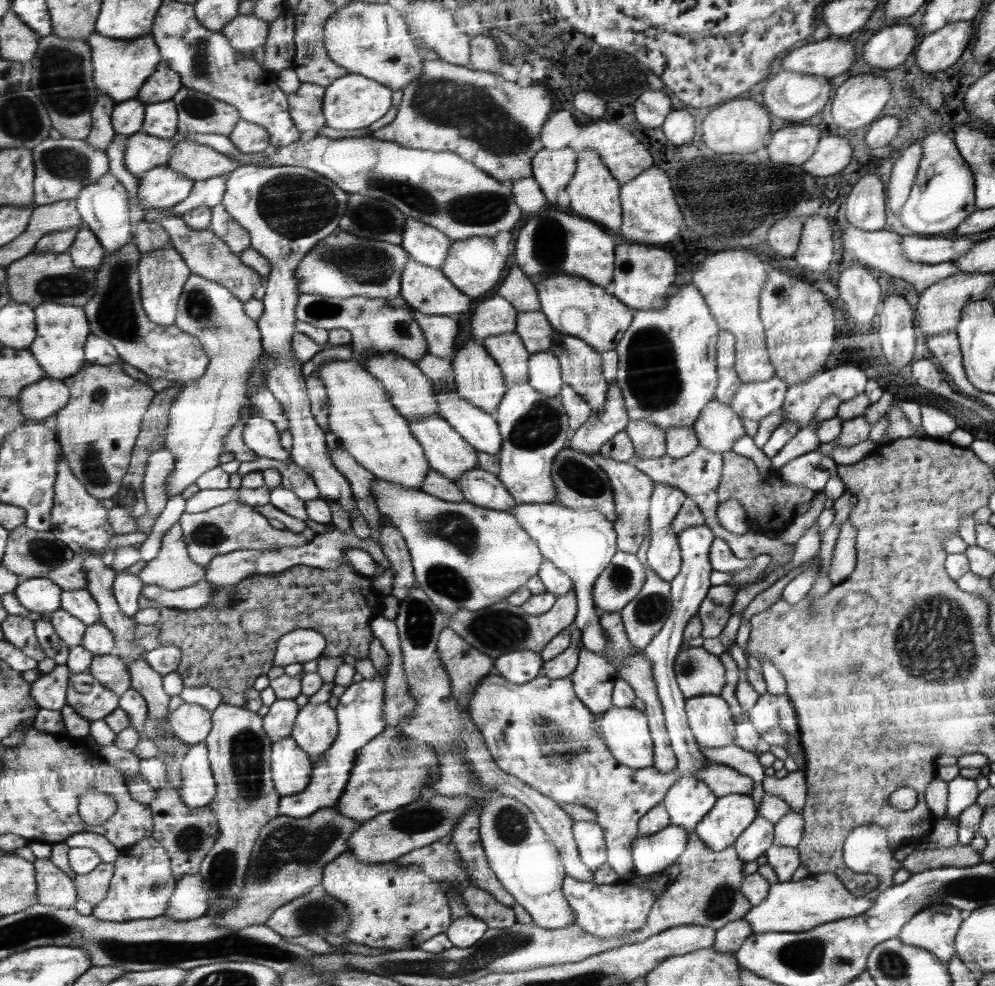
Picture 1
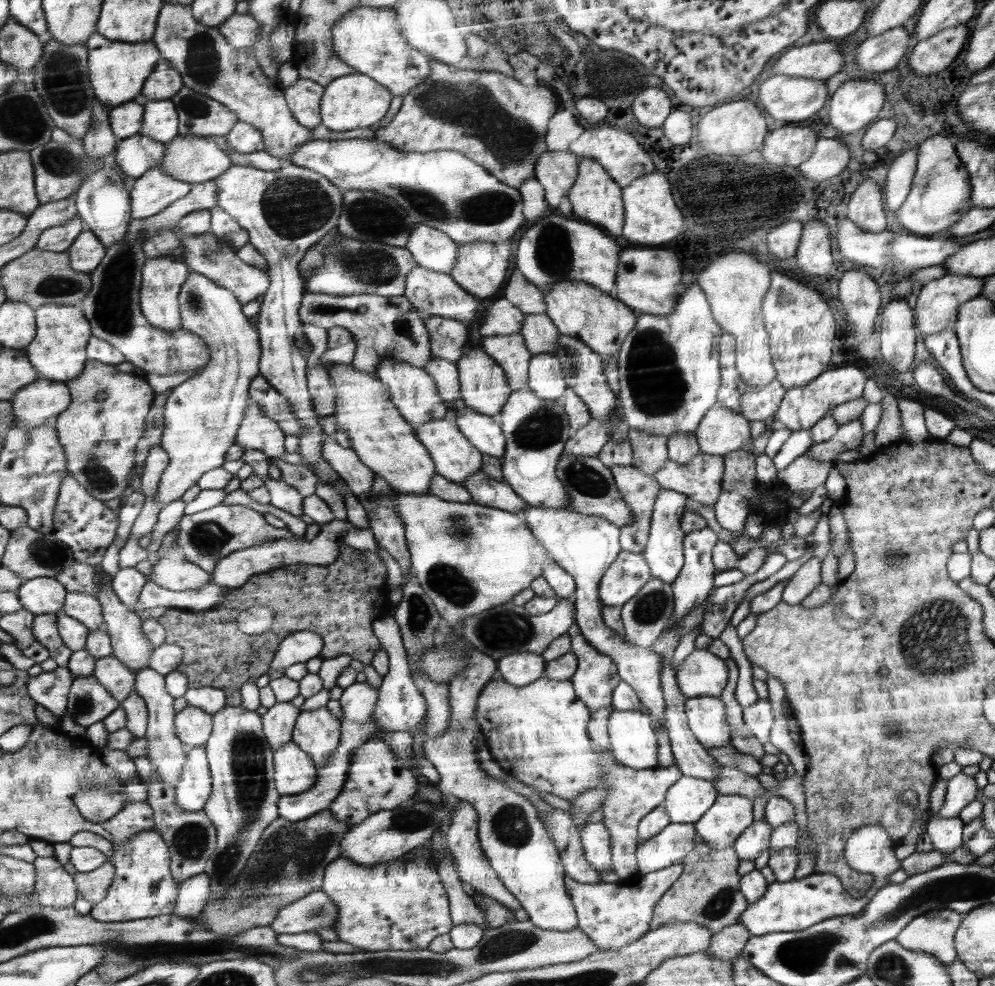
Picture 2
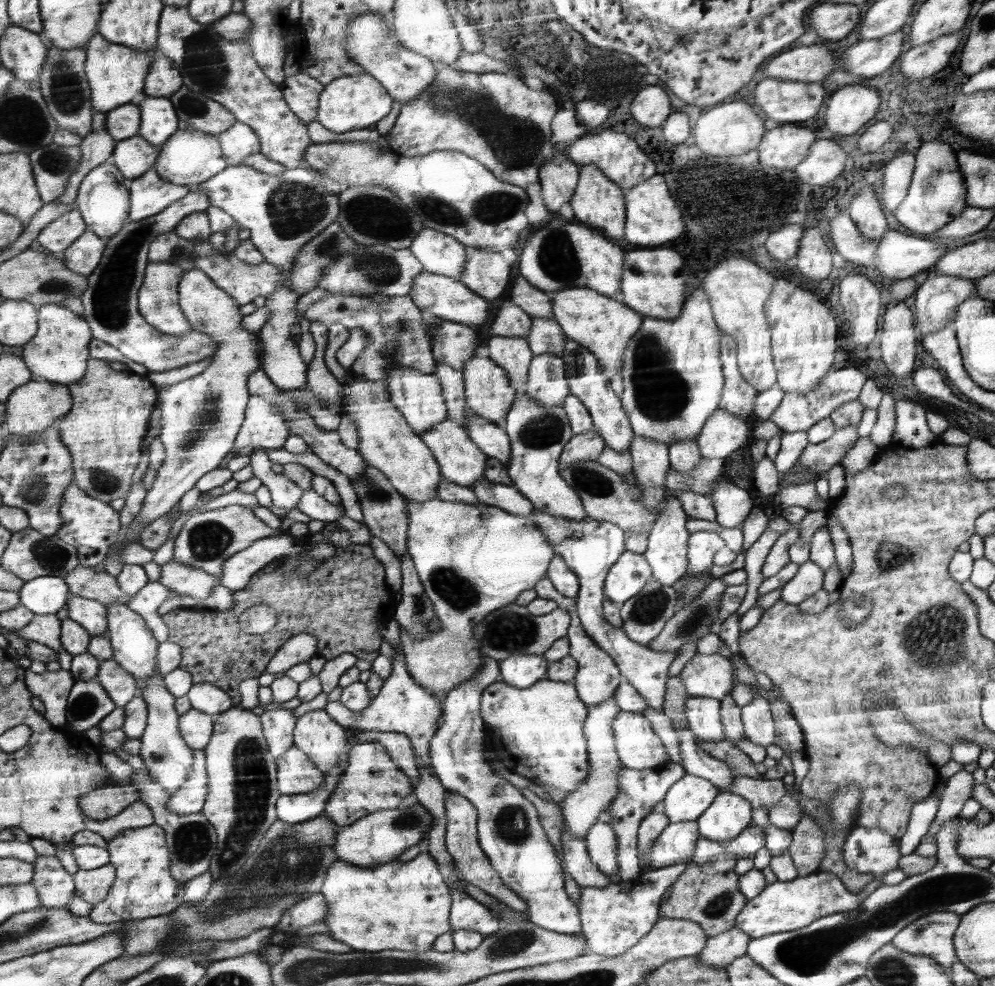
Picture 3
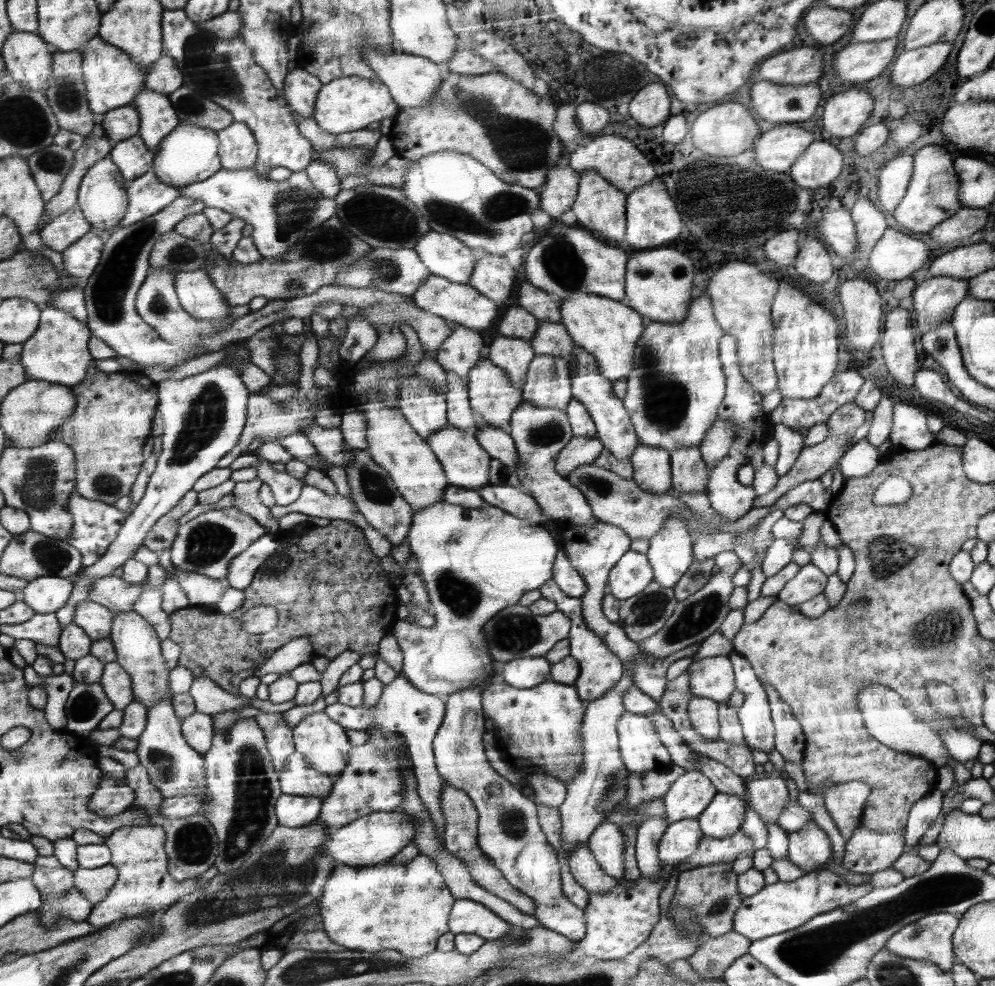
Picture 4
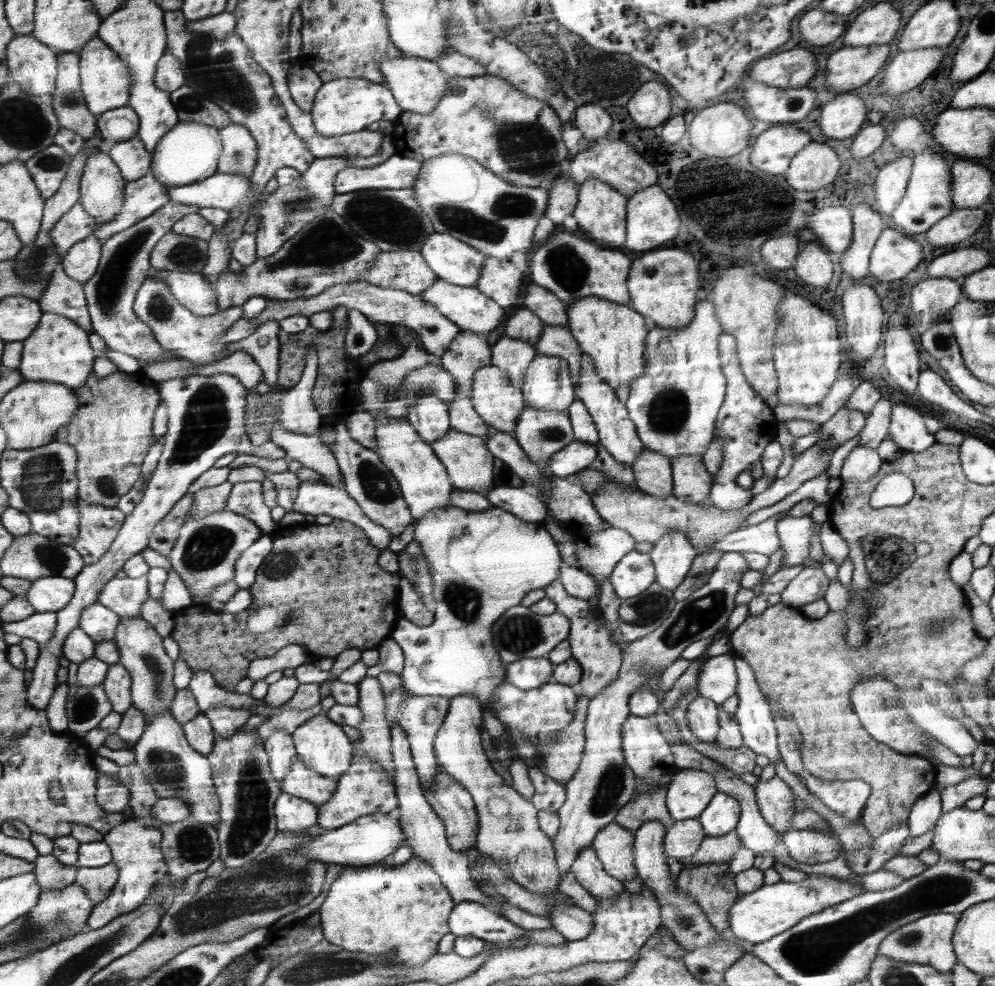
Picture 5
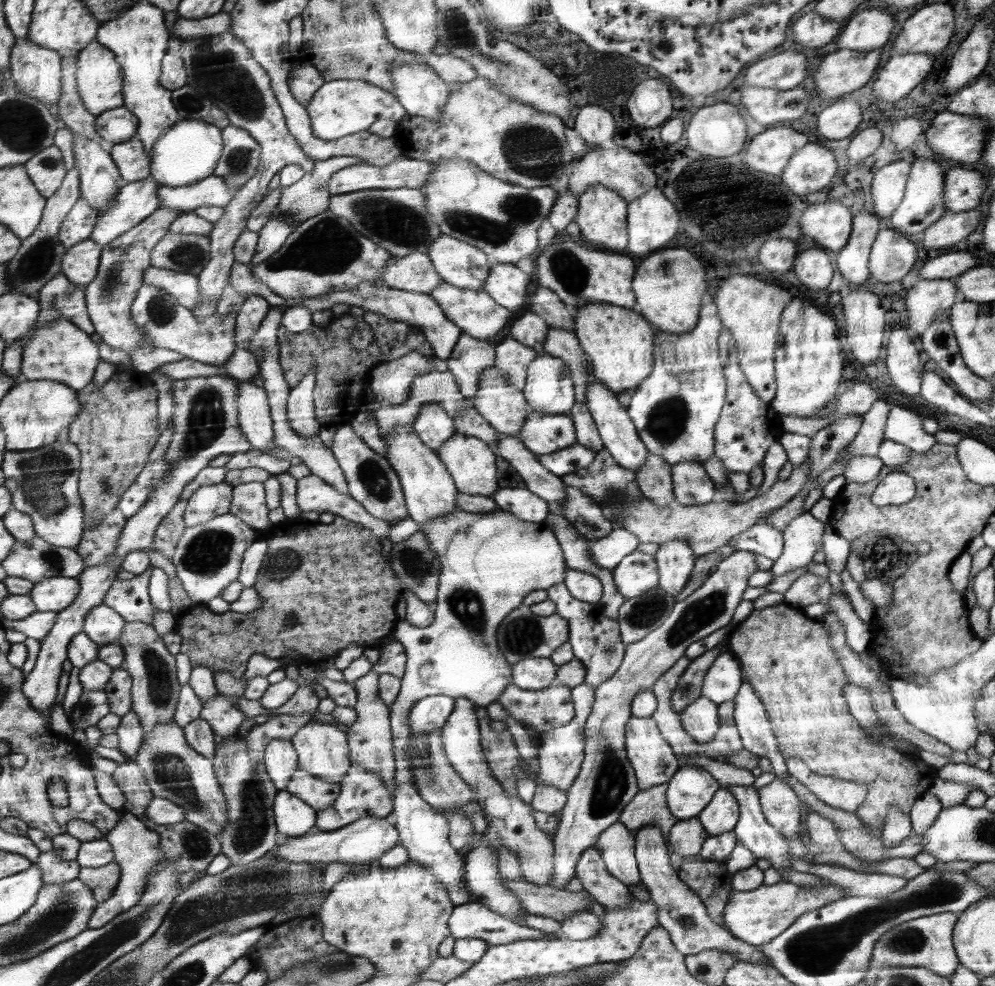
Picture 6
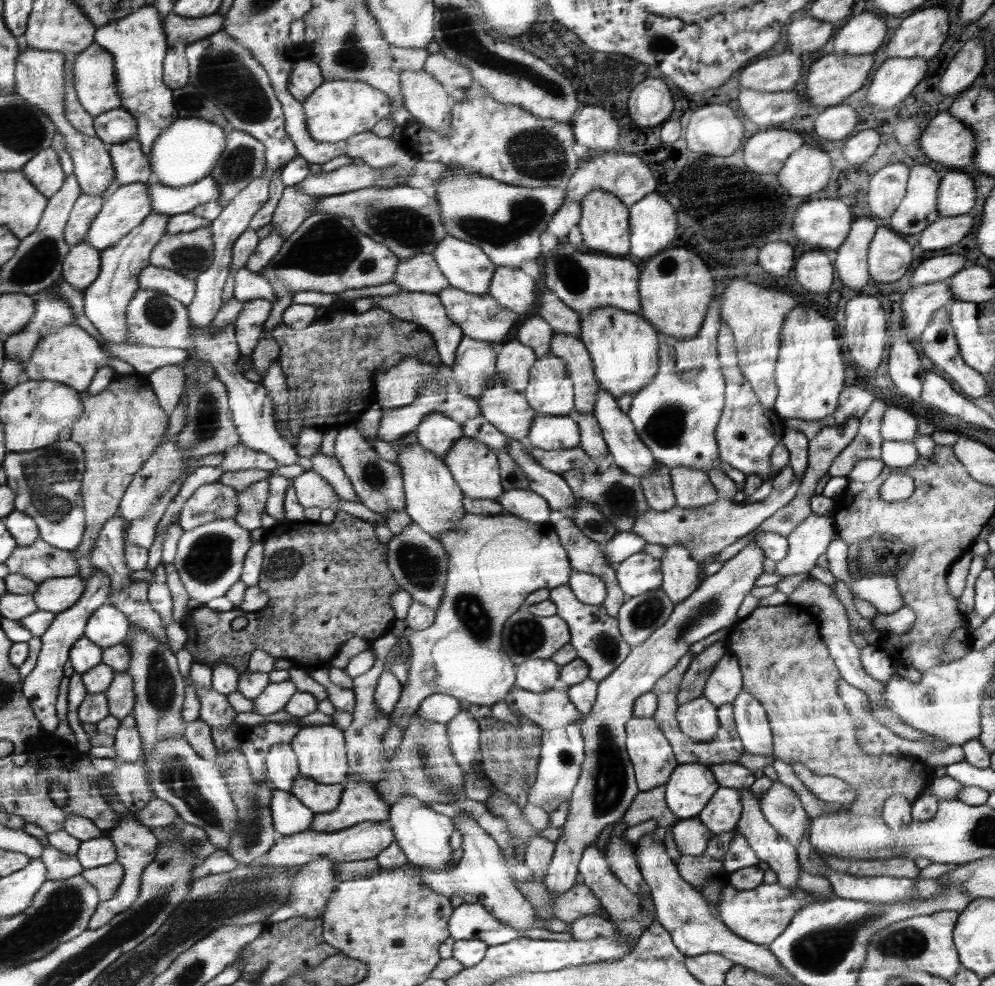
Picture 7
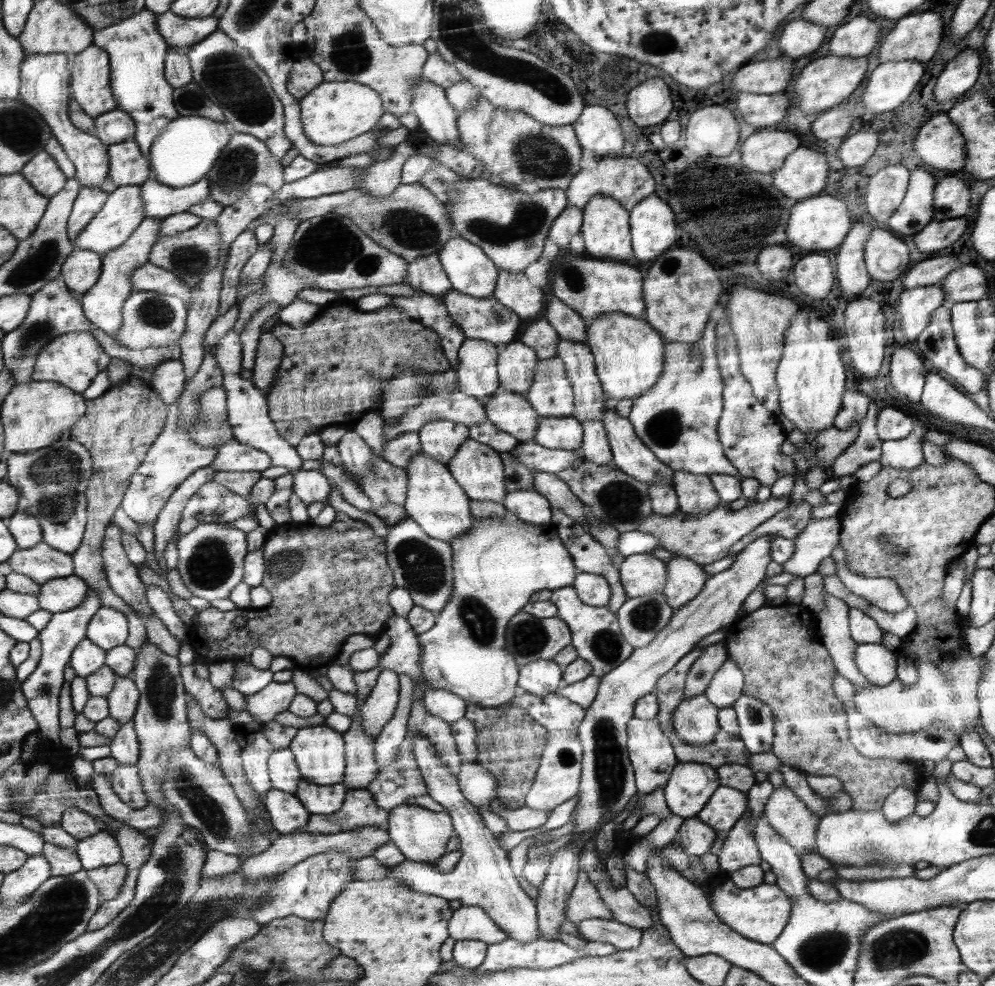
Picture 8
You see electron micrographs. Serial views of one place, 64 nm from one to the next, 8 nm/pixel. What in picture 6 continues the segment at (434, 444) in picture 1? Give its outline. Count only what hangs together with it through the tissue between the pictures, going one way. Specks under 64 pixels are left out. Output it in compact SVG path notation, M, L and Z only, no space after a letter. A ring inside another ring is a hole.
M454 434L440 446L437 454L441 457L449 474L453 476L457 489L466 494L492 497L498 493L497 455L489 447L489 443L472 436Z

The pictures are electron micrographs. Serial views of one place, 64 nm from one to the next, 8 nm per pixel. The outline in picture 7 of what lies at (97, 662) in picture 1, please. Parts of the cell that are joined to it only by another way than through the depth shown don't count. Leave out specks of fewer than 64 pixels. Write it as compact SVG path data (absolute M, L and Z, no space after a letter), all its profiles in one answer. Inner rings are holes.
M117 672L114 684L108 690L112 715L122 721L136 708L135 678L129 672Z

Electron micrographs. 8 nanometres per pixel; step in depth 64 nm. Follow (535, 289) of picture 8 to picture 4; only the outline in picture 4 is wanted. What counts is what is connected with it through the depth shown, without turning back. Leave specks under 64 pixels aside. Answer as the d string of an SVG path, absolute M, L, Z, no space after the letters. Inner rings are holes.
M480 252L468 284L494 302L509 306L518 284L516 274L518 272L506 262L506 257Z

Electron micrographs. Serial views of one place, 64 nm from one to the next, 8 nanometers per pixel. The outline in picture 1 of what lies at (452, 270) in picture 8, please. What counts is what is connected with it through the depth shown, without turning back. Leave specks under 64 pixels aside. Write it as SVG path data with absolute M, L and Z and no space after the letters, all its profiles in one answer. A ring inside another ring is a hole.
M408 218L402 230L401 246L416 262L440 269L453 241L436 227Z

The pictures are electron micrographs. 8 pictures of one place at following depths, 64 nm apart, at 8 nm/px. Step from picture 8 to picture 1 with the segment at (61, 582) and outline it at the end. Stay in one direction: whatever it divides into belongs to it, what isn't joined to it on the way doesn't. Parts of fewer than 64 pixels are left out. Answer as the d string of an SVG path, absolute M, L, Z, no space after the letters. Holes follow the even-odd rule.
M50 577L23 579L16 590L18 599L30 611L38 614L54 614L62 609L64 588Z

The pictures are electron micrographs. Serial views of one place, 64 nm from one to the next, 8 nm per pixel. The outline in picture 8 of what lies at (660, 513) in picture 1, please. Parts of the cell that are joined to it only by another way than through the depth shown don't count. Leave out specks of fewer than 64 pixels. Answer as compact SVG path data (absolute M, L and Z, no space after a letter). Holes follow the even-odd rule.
M678 552L672 553L671 560L666 563L669 566L669 574L663 592L669 605L676 611L680 606L686 606L690 600L694 600L702 592L709 575L697 562Z

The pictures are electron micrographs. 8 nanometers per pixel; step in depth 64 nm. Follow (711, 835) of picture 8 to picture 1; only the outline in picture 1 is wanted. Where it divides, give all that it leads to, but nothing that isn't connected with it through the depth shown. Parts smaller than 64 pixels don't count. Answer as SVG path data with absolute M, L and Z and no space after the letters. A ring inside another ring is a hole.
M671 823L661 833L650 837L638 836L634 842L633 862L638 875L652 876L664 871L687 850L690 831Z

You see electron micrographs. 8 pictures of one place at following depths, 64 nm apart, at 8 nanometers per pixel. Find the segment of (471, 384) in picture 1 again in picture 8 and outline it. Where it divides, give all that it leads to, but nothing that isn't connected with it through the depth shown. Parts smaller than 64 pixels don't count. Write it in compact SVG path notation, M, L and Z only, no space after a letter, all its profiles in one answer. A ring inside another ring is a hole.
M501 387L498 389L495 396L484 403L487 421L514 435L520 442L532 440L544 418L537 414L537 410L526 398L501 390Z

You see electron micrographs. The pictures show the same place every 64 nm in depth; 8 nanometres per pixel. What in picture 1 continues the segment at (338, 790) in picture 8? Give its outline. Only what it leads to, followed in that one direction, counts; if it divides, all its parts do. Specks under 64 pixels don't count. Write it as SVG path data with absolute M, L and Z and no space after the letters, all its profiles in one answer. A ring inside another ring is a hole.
M290 736L272 745L272 777L278 794L301 793L313 775L313 760Z

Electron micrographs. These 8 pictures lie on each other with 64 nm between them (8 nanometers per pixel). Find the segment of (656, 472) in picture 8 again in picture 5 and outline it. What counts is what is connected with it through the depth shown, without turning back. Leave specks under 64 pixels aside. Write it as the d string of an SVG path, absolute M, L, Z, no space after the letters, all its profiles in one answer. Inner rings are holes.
M583 354L582 374L579 384L574 386L576 399L585 404L587 411L597 425L600 447L604 447L618 461L632 466L645 449L645 443L637 434L636 423L629 418L628 408L618 400L613 387L603 382L595 372L590 356Z

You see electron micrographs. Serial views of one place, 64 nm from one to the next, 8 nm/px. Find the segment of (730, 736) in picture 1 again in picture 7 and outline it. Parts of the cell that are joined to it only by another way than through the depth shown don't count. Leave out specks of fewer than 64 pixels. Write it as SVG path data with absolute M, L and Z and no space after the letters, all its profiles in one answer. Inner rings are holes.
M704 695L680 705L676 720L680 730L697 743L711 741L721 727L717 717L717 706L704 698Z

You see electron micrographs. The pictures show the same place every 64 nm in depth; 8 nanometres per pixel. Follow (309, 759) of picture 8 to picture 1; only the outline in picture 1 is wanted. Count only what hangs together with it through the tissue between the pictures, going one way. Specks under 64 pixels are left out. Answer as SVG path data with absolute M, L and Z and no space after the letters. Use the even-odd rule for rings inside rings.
M327 702L324 704L306 704L300 712L297 714L296 724L294 725L293 732L290 733L299 747L305 750L309 757L313 760L321 760L322 754L326 750L330 750L330 746L334 744L338 736L338 721L335 713L335 709L332 706L328 706Z

